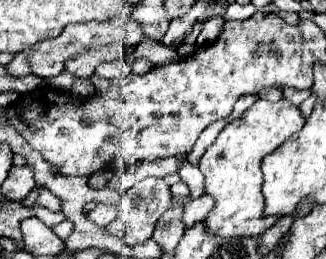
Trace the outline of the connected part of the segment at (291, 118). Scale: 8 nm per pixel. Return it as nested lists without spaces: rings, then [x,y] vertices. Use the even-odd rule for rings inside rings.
[[[259,98],[239,120],[227,124],[217,140],[207,148],[199,162],[205,176],[203,192],[215,198],[215,208],[209,212],[205,232],[221,238],[253,238],[275,224],[271,216],[263,216],[261,194],[261,160],[265,154],[279,148],[305,124],[299,108],[281,98],[279,102],[267,102]]]

